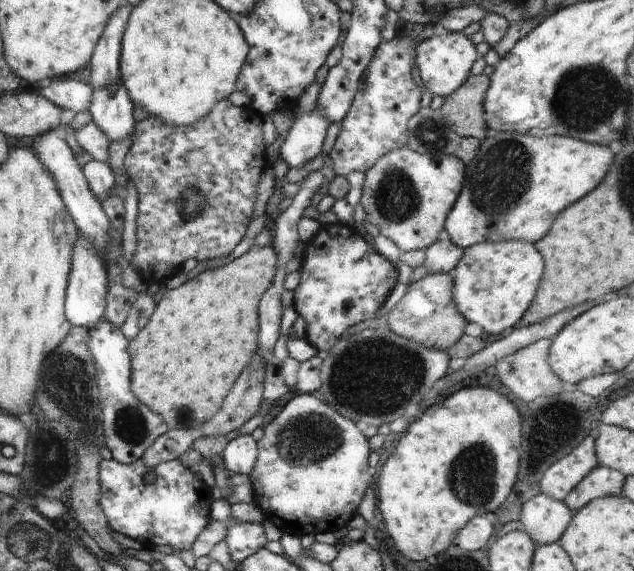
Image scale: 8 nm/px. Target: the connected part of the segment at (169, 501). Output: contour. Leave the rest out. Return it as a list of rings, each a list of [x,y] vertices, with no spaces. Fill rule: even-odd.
[[[114,458],[101,459],[99,465],[100,507],[111,530],[118,531],[140,541],[144,546],[164,545],[171,547],[170,552],[188,551],[196,541],[199,533],[210,523],[210,506],[212,503],[211,488],[198,475],[190,471],[179,460],[161,463],[154,468],[154,482],[145,482],[148,473],[147,465],[140,458],[131,464],[121,464]]]

